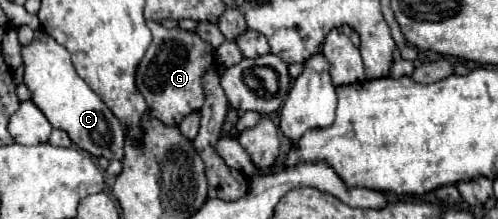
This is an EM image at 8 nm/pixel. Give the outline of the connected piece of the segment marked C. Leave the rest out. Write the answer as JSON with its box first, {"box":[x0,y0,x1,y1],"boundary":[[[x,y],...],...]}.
{"box":[21,28,125,160],"boundary":[[[39,28],[31,44],[21,46],[21,58],[25,68],[23,84],[31,90],[31,100],[35,102],[35,106],[39,106],[39,110],[43,110],[43,114],[47,114],[51,126],[67,132],[77,148],[87,150],[93,156],[121,160],[125,142],[123,126],[103,102],[103,98],[99,98],[99,94],[95,94],[87,86],[87,82],[79,78],[79,74],[73,68],[71,54]]]}

